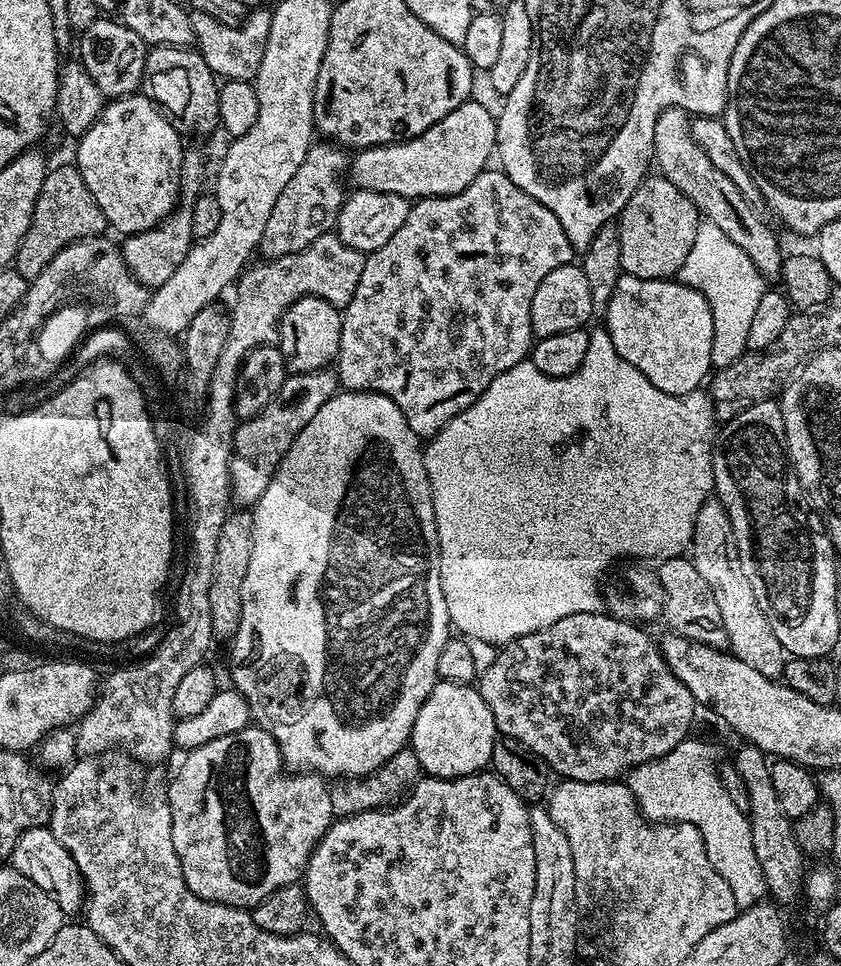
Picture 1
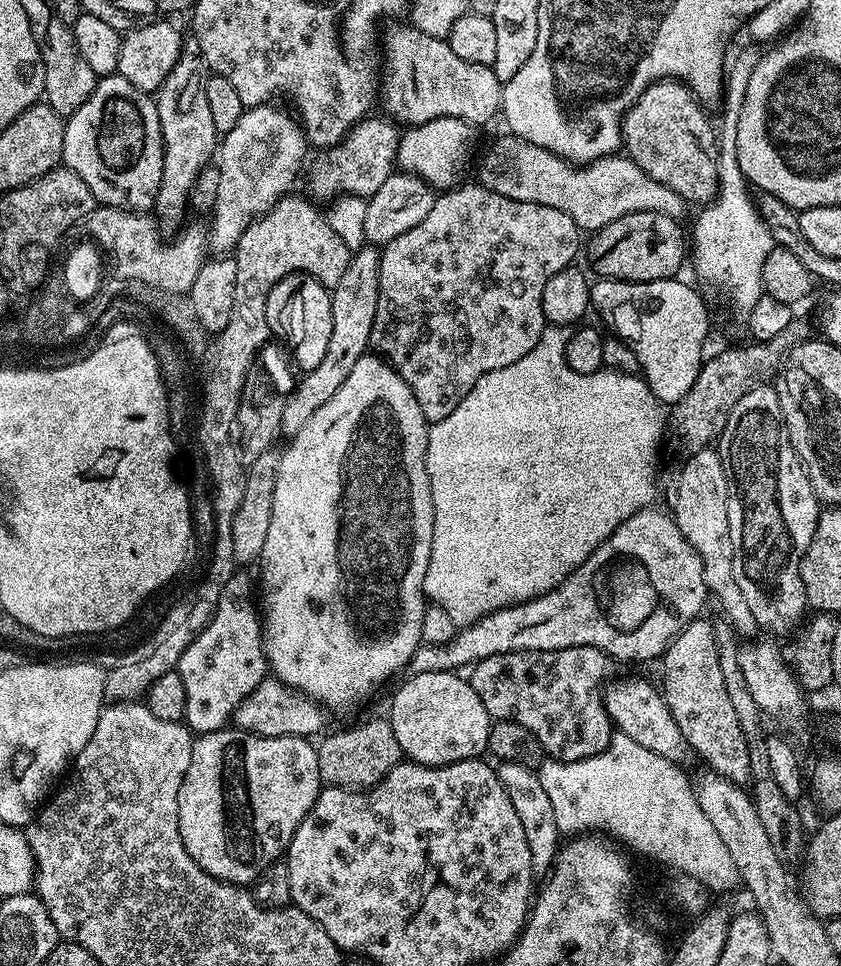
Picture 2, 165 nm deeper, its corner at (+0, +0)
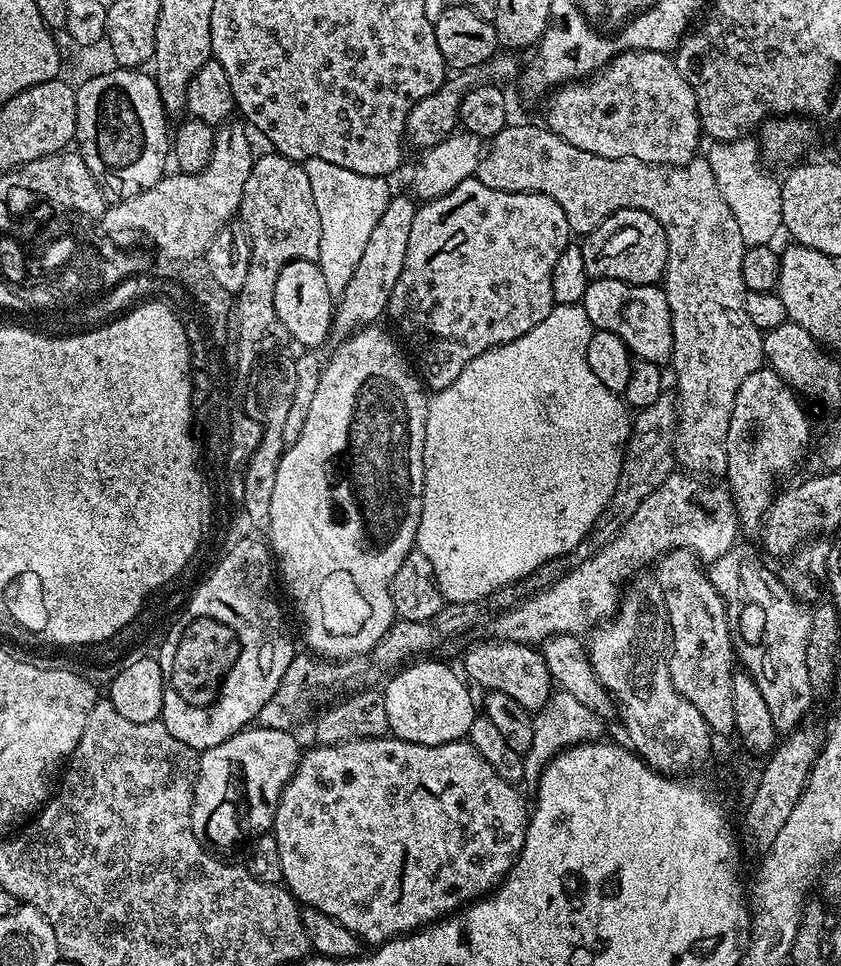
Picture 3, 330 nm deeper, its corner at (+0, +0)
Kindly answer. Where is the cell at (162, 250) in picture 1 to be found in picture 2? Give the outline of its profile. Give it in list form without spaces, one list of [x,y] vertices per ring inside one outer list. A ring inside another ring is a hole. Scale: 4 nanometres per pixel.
[[[188,42],[185,43],[178,62],[174,62],[174,70],[154,93],[164,143],[162,182],[158,186],[154,215],[159,227],[168,234],[175,233],[185,223],[184,215],[189,215],[190,212],[188,199],[194,186],[194,178],[198,178],[202,169],[213,163],[218,152],[218,133],[206,99],[209,75],[208,65],[204,62],[200,48],[194,42]]]

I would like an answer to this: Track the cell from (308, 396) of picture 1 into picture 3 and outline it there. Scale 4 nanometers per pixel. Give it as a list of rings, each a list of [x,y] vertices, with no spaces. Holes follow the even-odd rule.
[[[396,194],[391,197],[382,218],[375,223],[374,230],[367,239],[366,250],[363,251],[350,282],[335,301],[330,333],[333,341],[347,340],[353,332],[375,325],[379,321],[376,319],[387,313],[394,282],[398,282],[398,274],[402,274],[402,262],[406,262],[406,242],[410,242],[410,226],[414,226],[417,207],[417,201],[411,195]]]

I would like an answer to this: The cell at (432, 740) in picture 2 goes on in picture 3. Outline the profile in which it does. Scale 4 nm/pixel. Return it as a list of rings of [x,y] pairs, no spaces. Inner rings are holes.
[[[432,658],[401,667],[395,673],[397,676],[388,685],[383,685],[388,731],[395,739],[422,746],[442,746],[455,740],[463,741],[478,714],[477,705],[476,708],[472,705],[472,696],[468,693],[469,685],[459,671],[451,672],[446,665],[428,659]]]

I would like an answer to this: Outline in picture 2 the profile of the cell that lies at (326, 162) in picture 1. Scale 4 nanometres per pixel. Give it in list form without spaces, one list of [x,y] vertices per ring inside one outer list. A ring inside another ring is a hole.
[[[372,114],[359,120],[341,138],[339,144],[323,149],[317,155],[320,157],[313,162],[312,173],[308,176],[313,197],[318,196],[327,202],[332,202],[343,195],[367,198],[373,196],[382,187],[382,182],[386,182],[386,178],[394,175],[402,132],[391,119],[376,115]]]

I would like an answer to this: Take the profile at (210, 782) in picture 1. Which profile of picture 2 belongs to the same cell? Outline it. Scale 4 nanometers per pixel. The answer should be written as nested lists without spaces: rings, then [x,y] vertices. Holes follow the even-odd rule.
[[[225,726],[218,732],[206,732],[197,735],[192,741],[190,766],[186,766],[186,774],[182,778],[182,786],[178,790],[178,830],[182,834],[182,846],[186,846],[186,854],[194,858],[194,862],[206,874],[228,884],[241,886],[251,885],[260,879],[270,865],[277,863],[287,853],[290,842],[294,838],[294,830],[306,818],[306,814],[320,797],[322,781],[318,774],[317,745],[311,739],[303,736],[255,736],[249,732],[241,732],[232,726]]]

